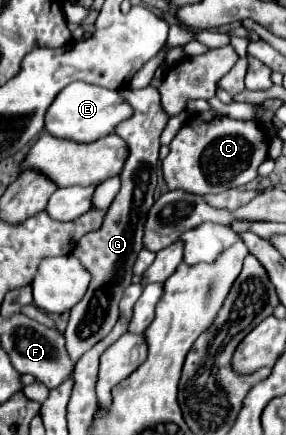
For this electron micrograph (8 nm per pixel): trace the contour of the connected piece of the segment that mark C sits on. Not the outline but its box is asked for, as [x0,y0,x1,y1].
[162,110,268,194]

